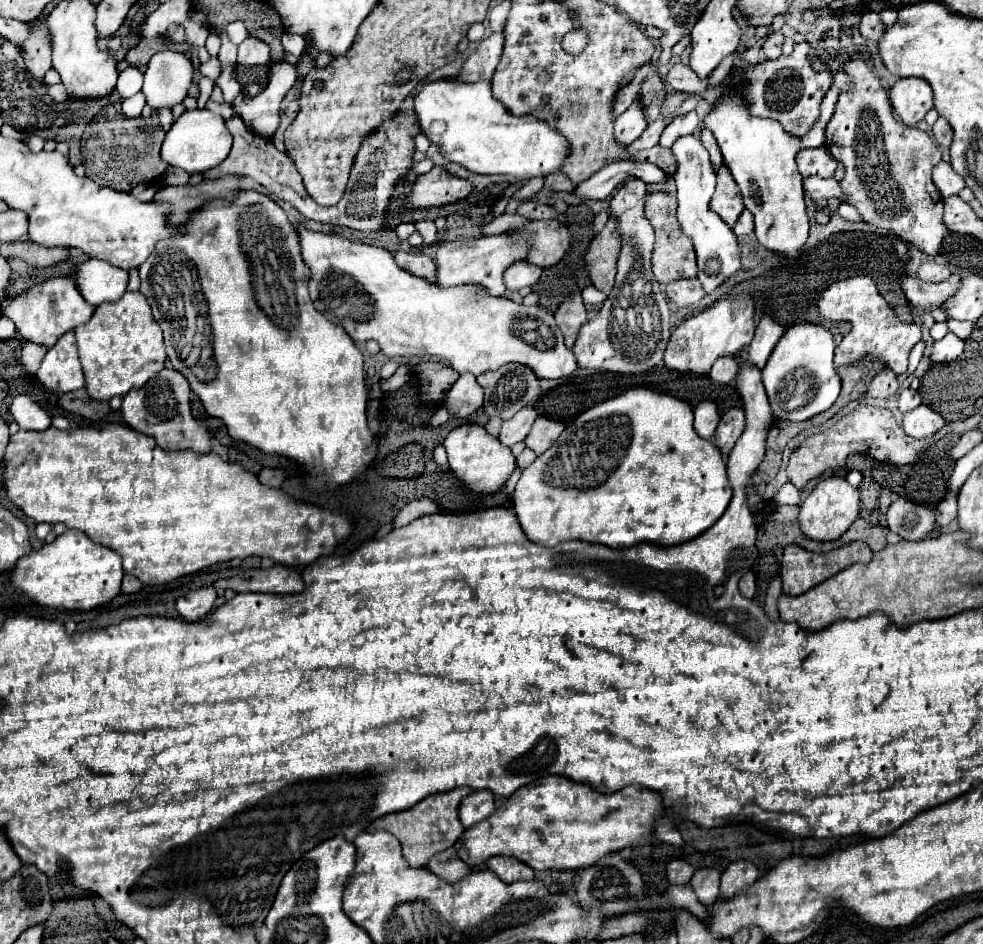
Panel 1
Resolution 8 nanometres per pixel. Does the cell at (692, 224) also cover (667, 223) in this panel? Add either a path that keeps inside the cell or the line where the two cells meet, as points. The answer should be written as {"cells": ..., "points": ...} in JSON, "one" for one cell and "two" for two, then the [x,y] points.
{"cells":"two","points":[[675,194],[676,200],[678,200],[676,214],[679,223],[683,231],[691,238],[696,251],[697,278]]}

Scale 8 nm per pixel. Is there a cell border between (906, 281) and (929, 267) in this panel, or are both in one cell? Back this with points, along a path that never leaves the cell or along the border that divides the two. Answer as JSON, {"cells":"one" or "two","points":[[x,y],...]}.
{"cells":"two","points":[[916,274],[916,276],[919,276],[919,279],[922,279],[923,281],[930,281],[935,283],[946,281],[952,274]]}

